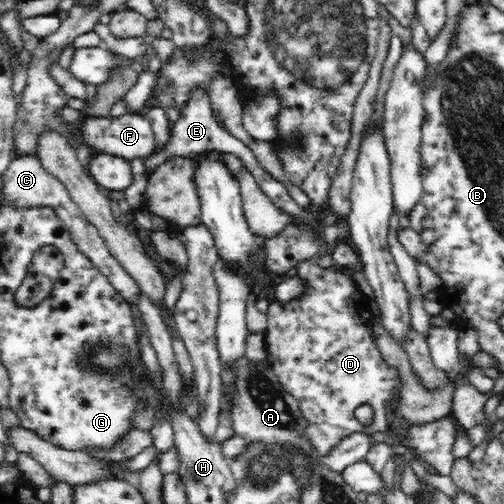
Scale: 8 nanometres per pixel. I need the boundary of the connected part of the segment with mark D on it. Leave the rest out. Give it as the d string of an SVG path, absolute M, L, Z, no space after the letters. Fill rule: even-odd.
M314 259L301 260L296 266L296 274L308 287L299 298L286 302L272 301L267 309L267 328L264 341L268 352L272 372L278 377L284 390L297 401L304 417L308 421L306 437L314 443L321 456L329 454L336 444L356 431L374 434L386 432L389 428L390 413L388 401L401 389L401 380L396 370L386 364L379 352L373 334L370 299L362 294L353 278L332 268L320 268ZM368 403L374 409L372 424L360 424L354 416L354 410L360 404Z

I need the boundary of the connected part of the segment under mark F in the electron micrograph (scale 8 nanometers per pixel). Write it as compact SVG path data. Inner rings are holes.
M126 111L119 117L88 117L75 126L76 131L80 132L84 143L88 144L93 150L100 153L106 153L128 160L135 158L143 158L161 150L156 147L156 139L154 139L154 131L145 114L136 114Z

